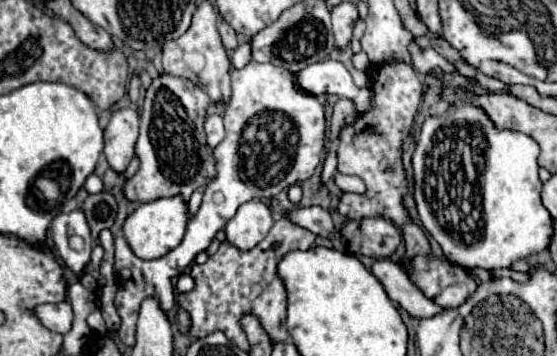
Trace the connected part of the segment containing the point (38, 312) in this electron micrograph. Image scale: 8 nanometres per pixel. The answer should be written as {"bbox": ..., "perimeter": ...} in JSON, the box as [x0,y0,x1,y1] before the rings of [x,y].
{"bbox":[35,301,73,333],"perimeter":[[[69,301],[63,303],[55,303],[55,305],[37,305],[35,309],[35,317],[41,321],[43,327],[47,327],[49,331],[55,333],[67,333],[71,329],[73,323],[73,309],[69,305]]]}

